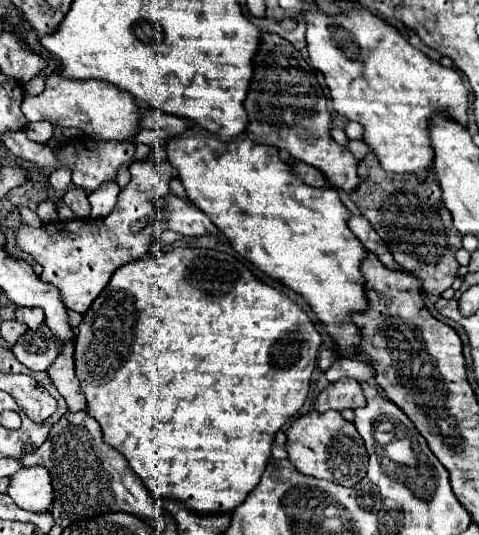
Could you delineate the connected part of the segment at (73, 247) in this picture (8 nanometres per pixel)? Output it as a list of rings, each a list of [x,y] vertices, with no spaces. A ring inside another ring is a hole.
[[[137,162],[131,164],[131,182],[125,190],[121,190],[115,210],[105,218],[75,218],[75,220],[57,220],[51,224],[43,224],[41,228],[21,226],[17,228],[17,244],[23,252],[31,254],[35,262],[43,266],[41,280],[47,284],[53,284],[63,304],[69,310],[75,310],[83,314],[91,302],[97,298],[99,292],[109,284],[113,272],[133,260],[145,258],[153,240],[167,230],[165,216],[161,214],[161,208],[165,206],[165,200],[171,194],[171,178],[177,176],[177,170],[167,170],[165,178],[163,174],[151,164],[151,162]],[[147,218],[147,226],[133,234],[129,230],[129,224],[133,220]]]

